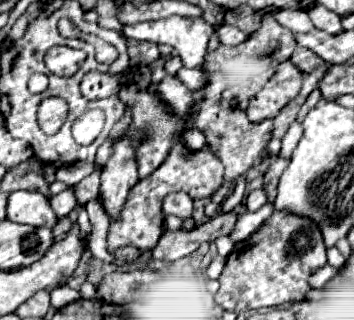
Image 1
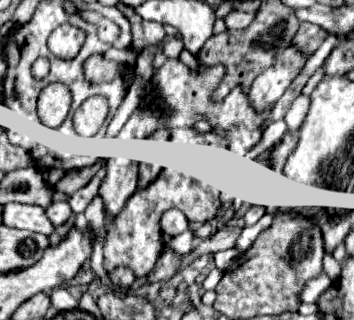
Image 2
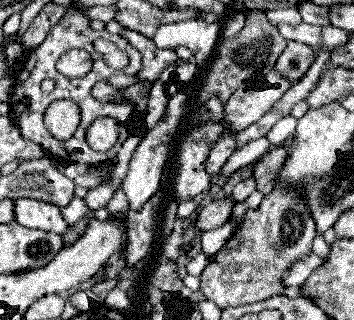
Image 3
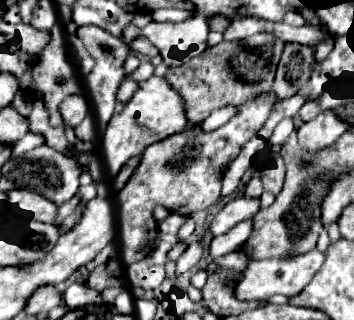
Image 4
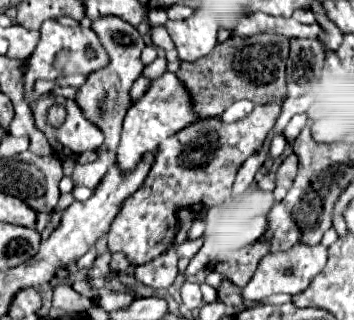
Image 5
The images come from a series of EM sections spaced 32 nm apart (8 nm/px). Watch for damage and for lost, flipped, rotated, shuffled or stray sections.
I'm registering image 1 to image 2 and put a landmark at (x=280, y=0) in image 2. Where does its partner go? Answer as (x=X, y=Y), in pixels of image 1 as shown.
(x=276, y=19)

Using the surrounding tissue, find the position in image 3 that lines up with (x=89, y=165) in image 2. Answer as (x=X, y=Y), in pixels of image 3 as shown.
(x=107, y=163)

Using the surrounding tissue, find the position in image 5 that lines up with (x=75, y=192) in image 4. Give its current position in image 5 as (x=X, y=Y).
(x=56, y=197)

